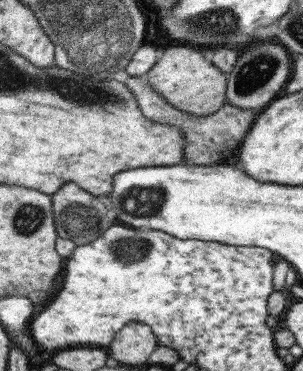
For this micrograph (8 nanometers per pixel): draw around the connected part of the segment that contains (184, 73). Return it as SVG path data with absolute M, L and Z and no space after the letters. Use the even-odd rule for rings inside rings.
M169 47L163 57L143 75L150 88L167 104L191 116L209 116L226 104L225 73L207 63L199 51L189 47Z

